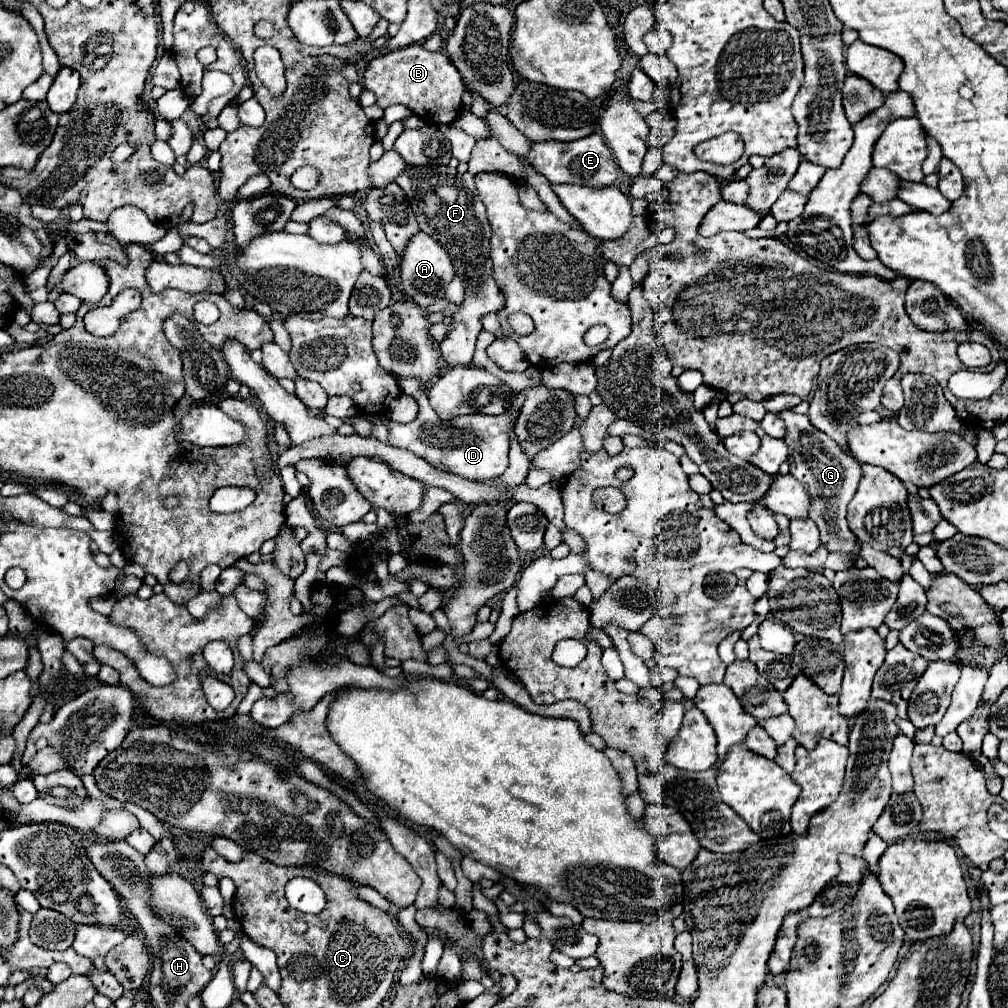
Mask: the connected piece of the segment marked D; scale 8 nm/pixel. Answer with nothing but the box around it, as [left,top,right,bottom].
[389,377,509,481]

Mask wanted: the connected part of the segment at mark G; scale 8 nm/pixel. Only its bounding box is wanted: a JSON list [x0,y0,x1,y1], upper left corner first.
[777,411,861,563]

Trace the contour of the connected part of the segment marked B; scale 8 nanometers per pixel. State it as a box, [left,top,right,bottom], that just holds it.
[363,45,465,125]

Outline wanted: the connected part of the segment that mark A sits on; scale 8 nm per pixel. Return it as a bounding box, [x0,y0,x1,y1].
[399,233,455,307]

